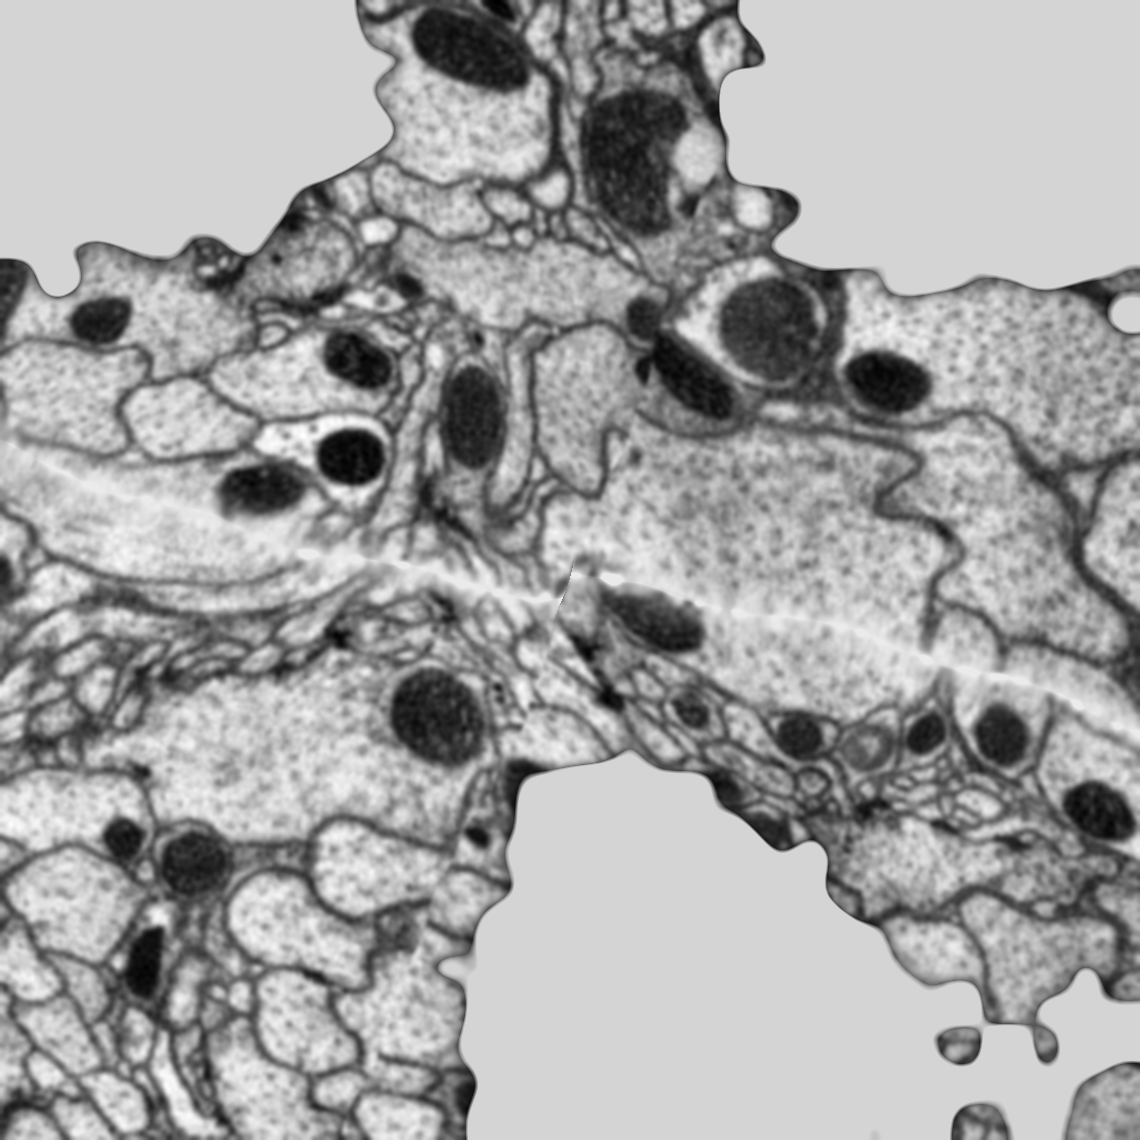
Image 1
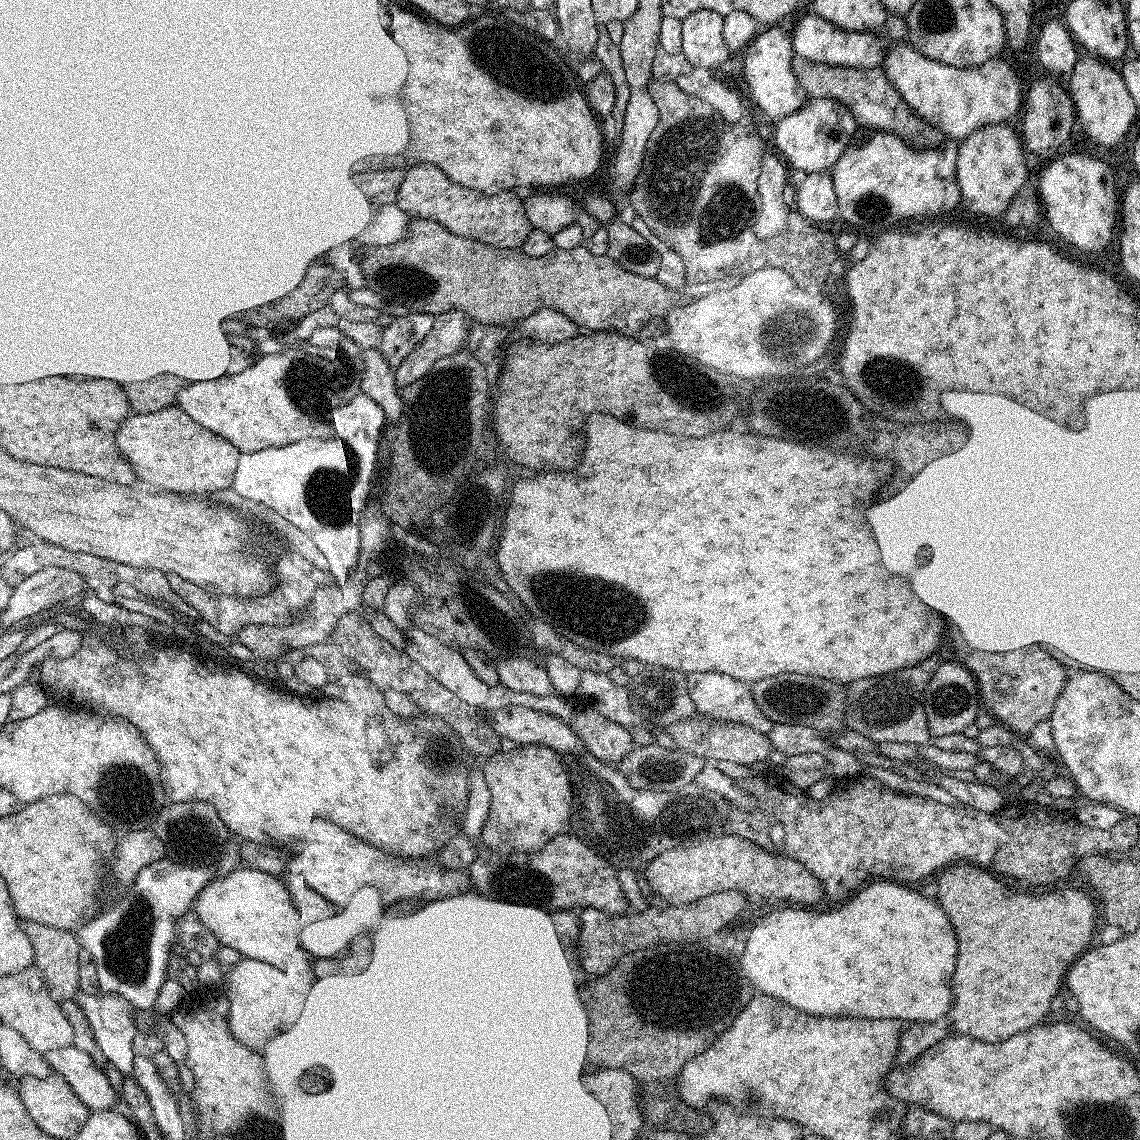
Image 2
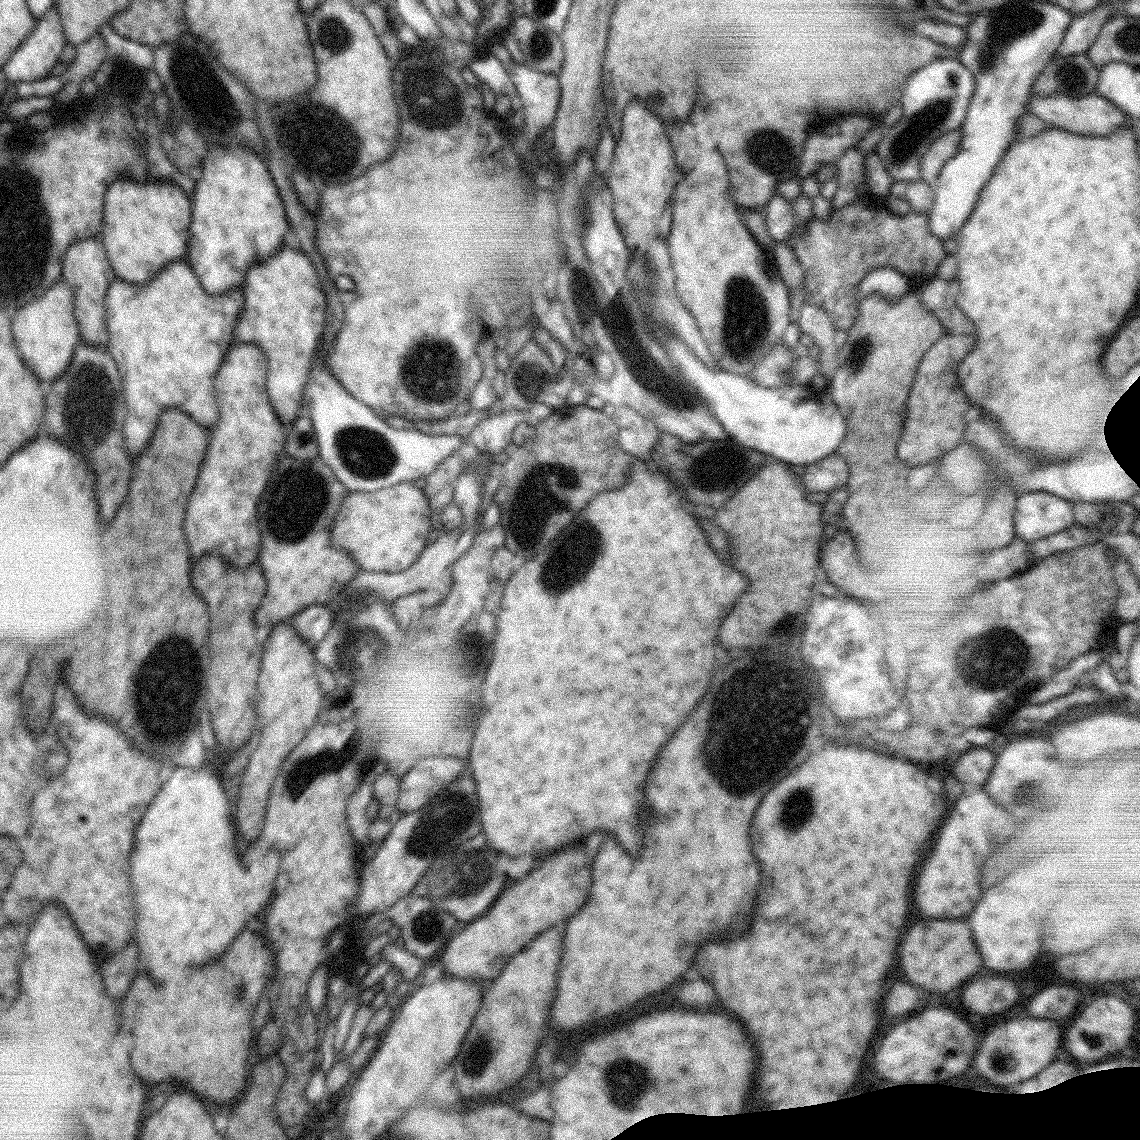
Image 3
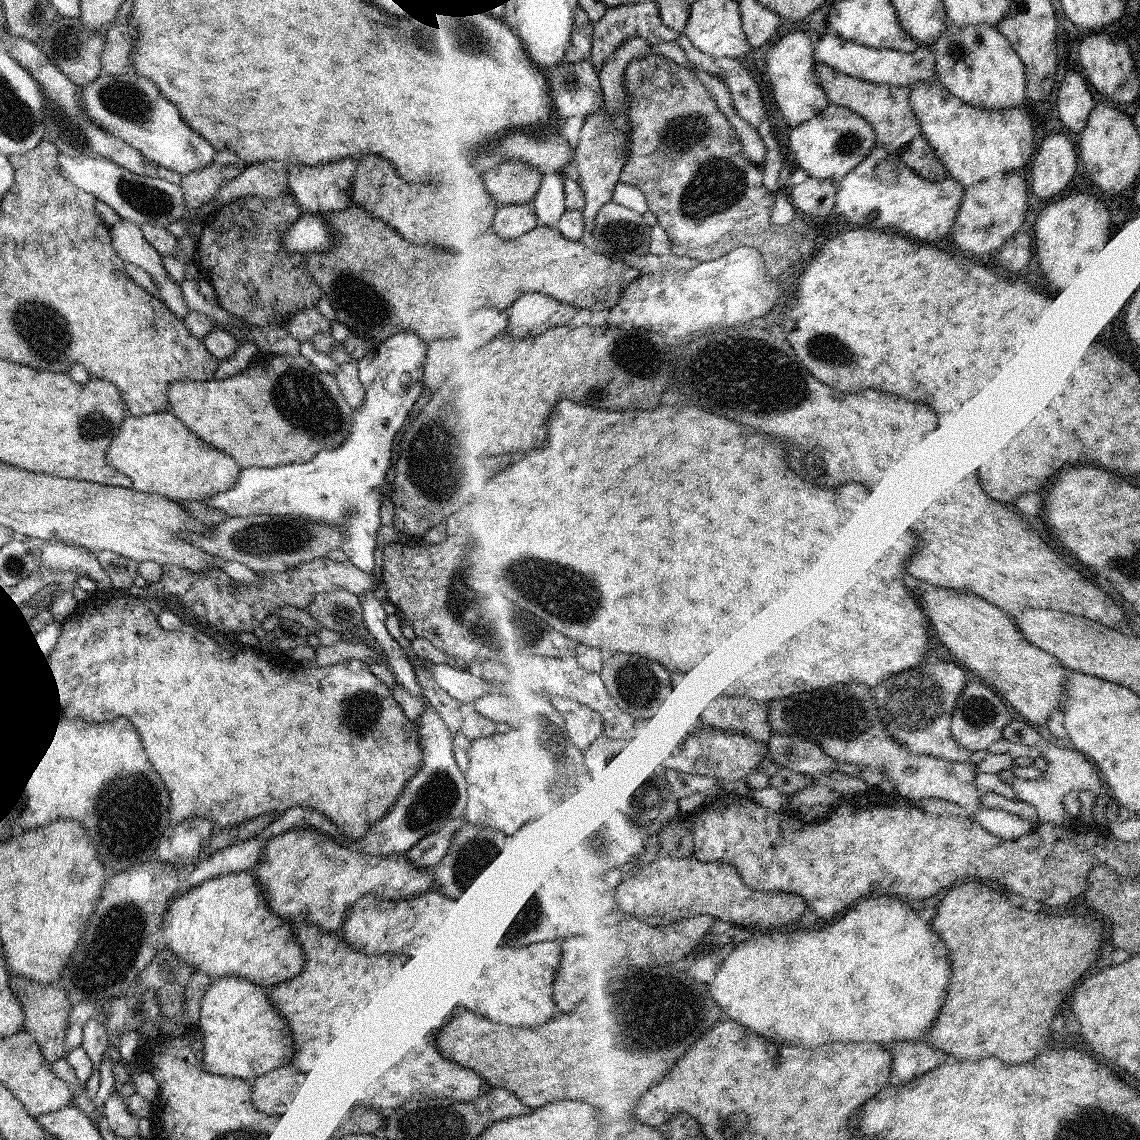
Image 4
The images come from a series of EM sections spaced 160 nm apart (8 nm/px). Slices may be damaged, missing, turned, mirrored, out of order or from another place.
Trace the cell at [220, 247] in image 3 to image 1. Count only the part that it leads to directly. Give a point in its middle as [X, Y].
[277, 918]

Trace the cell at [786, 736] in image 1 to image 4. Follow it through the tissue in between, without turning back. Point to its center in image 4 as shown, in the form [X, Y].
[840, 718]

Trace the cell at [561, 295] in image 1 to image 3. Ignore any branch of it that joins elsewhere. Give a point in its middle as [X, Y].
[875, 367]

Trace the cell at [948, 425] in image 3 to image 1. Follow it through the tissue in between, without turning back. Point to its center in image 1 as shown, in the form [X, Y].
[448, 215]

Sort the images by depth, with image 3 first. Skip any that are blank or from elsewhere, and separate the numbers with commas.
3, 4, 2, 1

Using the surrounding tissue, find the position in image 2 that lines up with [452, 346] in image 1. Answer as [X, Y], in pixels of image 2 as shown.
[447, 347]

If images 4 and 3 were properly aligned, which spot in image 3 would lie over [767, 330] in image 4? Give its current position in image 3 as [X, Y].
[804, 749]

